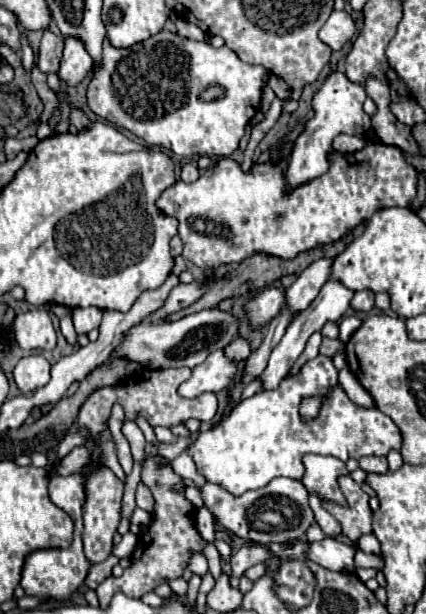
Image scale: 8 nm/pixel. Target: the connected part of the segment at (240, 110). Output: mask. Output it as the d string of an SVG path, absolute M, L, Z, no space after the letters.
M159 31L143 43L127 49L115 49L109 41L103 47L105 61L95 71L89 83L87 101L95 115L123 127L147 145L159 145L181 157L191 155L215 155L229 157L245 135L245 127L261 107L261 93L271 71L261 65L249 65L237 59L229 47L211 47L209 43L191 41L169 31Z

